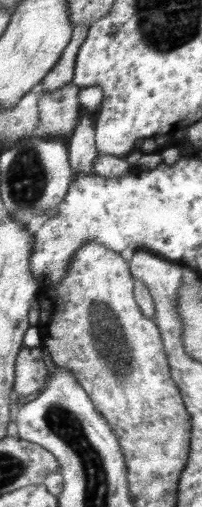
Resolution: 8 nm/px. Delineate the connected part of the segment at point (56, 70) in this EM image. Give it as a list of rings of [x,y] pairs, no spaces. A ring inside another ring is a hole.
[[[90,25],[74,27],[74,37],[71,38],[69,45],[65,49],[65,53],[62,54],[59,62],[41,81],[44,89],[43,92],[50,92],[51,90],[72,84],[75,58],[77,57],[80,45],[87,37],[89,28]]]

